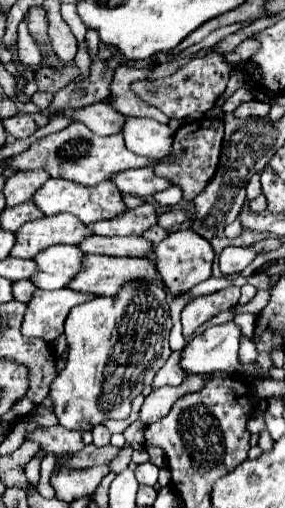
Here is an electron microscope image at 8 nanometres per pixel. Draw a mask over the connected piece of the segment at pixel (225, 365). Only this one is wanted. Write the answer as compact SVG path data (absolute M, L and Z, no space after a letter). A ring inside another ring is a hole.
M233 321L205 329L187 343L181 353L179 367L185 373L223 371L231 379L243 379L243 383L251 383L251 377L239 365L239 335L241 329Z

